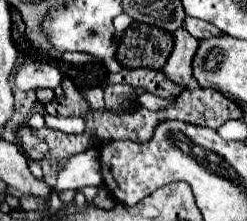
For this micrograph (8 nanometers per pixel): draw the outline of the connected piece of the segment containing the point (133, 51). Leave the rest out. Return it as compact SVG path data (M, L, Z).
M132 23L120 39L116 61L124 69L162 69L174 45L174 37L154 25Z

